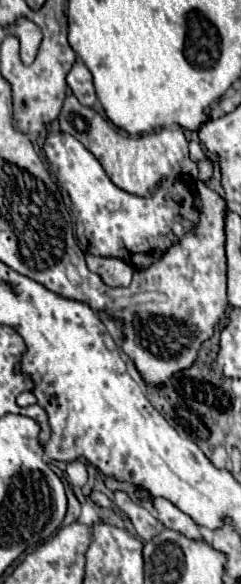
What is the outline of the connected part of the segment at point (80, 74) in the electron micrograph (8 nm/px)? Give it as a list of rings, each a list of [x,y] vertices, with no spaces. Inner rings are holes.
[[[80,58],[72,66],[72,70],[68,72],[68,78],[66,80],[68,80],[68,86],[72,88],[74,96],[84,106],[94,106],[96,92],[94,92],[94,84],[92,84],[92,74],[90,74],[90,70],[84,66],[84,62]]]

